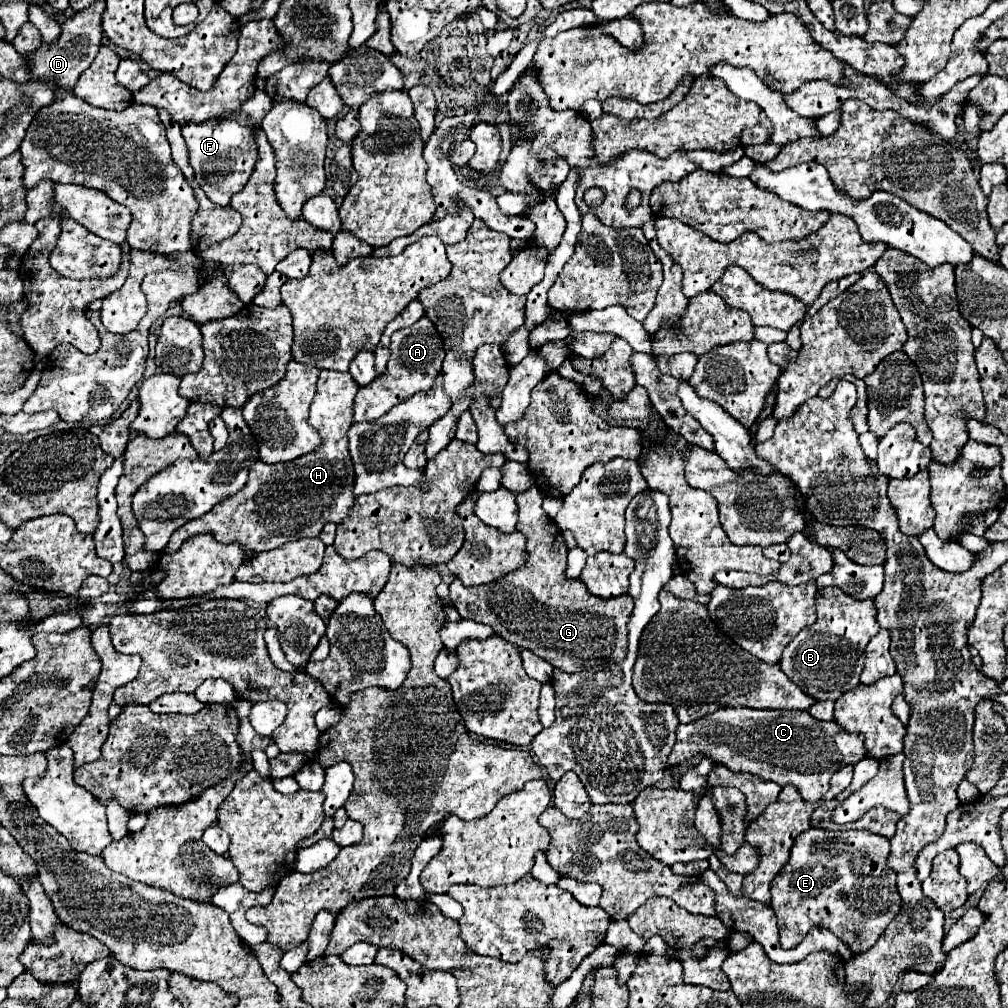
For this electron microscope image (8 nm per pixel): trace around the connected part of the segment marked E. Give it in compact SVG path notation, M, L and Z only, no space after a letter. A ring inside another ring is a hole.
M810 827L808 831L800 833L792 845L788 863L772 881L770 907L778 917L780 945L784 949L796 947L806 937L806 933L810 933L810 929L822 927L832 931L838 939L846 941L850 949L854 949L854 953L870 949L900 909L900 897L896 891L896 871L886 865L888 853L890 839L870 831L828 831L820 827Z

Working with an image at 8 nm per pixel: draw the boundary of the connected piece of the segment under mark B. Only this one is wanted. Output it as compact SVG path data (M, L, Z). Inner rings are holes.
M824 587L816 593L816 613L816 623L802 629L788 643L778 665L806 695L814 697L816 701L836 701L846 691L860 685L864 647L880 629L876 625L876 609L870 599L858 601L840 587Z

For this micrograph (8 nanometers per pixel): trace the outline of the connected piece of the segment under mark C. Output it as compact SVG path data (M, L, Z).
M720 707L716 713L710 713L698 721L692 721L686 725L680 723L676 735L678 735L678 739L670 753L670 765L680 765L686 759L692 759L694 755L702 753L716 763L724 763L732 771L752 773L766 781L774 781L782 787L794 785L794 787L798 787L800 795L806 801L818 801L828 791L828 781L834 771L838 771L844 765L854 765L866 755L862 737L858 737L858 733L842 733L842 729L838 729L838 725L834 725L834 721L830 721L830 723L818 721L818 719L810 717L808 711L798 711L798 709L780 711L780 709Z

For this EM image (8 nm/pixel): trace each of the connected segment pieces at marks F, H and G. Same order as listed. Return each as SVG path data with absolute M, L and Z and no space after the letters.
M256 91L246 101L246 105L238 113L234 113L230 119L220 117L214 121L206 121L202 125L190 123L182 127L190 165L196 171L196 181L212 203L228 205L230 197L246 185L256 163L256 143L252 137L252 127L258 125L260 119L270 111L270 105L272 105L272 99L264 91Z
M322 369L308 417L308 423L320 433L322 445L286 463L268 465L256 461L244 489L234 497L228 497L222 505L216 505L206 513L206 517L188 521L176 529L166 551L172 553L182 545L182 541L208 531L222 543L238 541L250 551L270 551L288 541L298 541L300 537L318 537L326 523L342 523L354 507L354 469L348 453L346 431L352 425L356 391L358 383L350 373Z
M536 485L530 489L516 493L516 503L518 503L518 525L516 529L526 535L528 547L526 551L530 553L530 559L522 569L516 569L514 573L494 581L486 583L482 587L466 587L462 581L456 577L450 585L450 601L458 609L458 613L464 619L474 619L478 623L492 625L496 635L506 639L512 645L518 647L528 647L532 653L548 661L550 665L568 671L568 673L578 673L578 671L588 671L598 665L606 665L610 661L626 657L628 649L628 633L626 633L626 621L630 617L630 609L634 607L628 595L612 597L612 599L602 599L596 595L590 595L586 587L582 587L580 579L566 579L564 569L566 569L566 543L562 539L562 533L558 525L544 513L542 509L542 493L538 491Z

